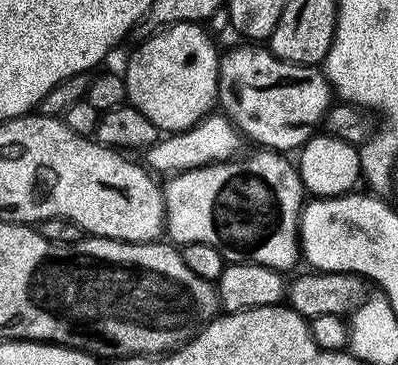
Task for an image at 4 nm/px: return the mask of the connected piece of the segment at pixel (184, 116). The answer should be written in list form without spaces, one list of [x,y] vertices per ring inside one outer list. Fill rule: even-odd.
[[[196,22],[163,26],[137,43],[126,62],[126,97],[162,132],[177,132],[195,126],[215,109],[218,101],[220,50]]]

